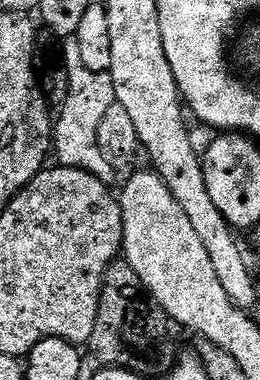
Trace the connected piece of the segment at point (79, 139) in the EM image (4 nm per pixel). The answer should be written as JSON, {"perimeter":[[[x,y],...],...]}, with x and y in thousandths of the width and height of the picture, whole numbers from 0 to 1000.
{"perimeter":[[[281,95],[238,105],[250,197],[265,208],[265,250],[223,289],[204,318],[204,413],[227,434],[281,439],[312,450],[342,450],[373,471],[412,487],[446,484],[450,450],[388,408],[388,387],[373,376],[373,342],[388,334],[388,313],[450,268],[435,208],[415,195],[385,195],[342,184],[315,163],[300,105]]]}

